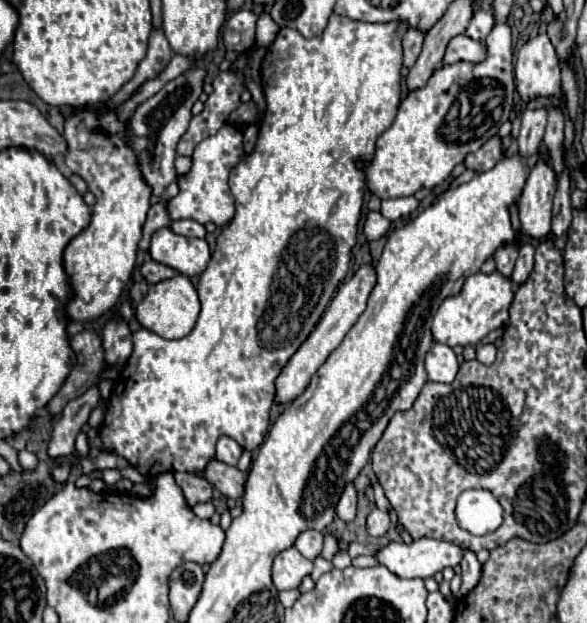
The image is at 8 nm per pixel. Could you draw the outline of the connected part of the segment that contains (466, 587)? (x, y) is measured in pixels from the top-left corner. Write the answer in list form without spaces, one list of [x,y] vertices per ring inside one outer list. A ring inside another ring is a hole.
[[[469,550],[465,552],[461,568],[463,568],[463,572],[461,572],[463,582],[461,582],[461,590],[457,594],[459,598],[463,598],[465,594],[469,594],[469,590],[473,590],[473,586],[477,586],[477,582],[481,578],[481,564],[475,558],[475,552],[469,552]]]

